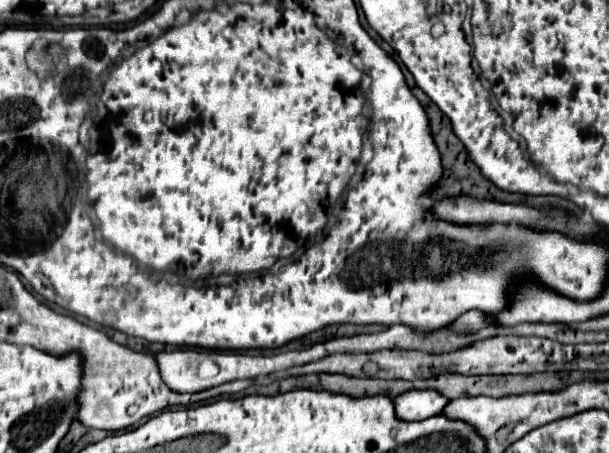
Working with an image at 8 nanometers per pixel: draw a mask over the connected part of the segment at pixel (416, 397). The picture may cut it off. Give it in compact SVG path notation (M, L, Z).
M410 390L394 398L396 416L408 422L426 420L430 416L436 416L444 410L448 402L450 400L444 400L444 396L436 396L436 392L428 392L428 390Z

